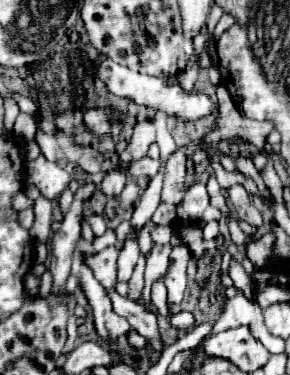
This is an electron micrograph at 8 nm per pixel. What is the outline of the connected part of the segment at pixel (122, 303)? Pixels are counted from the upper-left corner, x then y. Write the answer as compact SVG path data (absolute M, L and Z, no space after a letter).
M114 288L108 290L110 294L110 300L112 300L112 306L114 306L114 312L124 316L132 328L136 328L144 338L148 338L152 342L152 346L156 350L162 350L162 340L160 340L160 334L158 334L158 326L156 326L156 314L148 312L142 308L140 302L130 302L126 298L122 298L120 294L116 294Z

